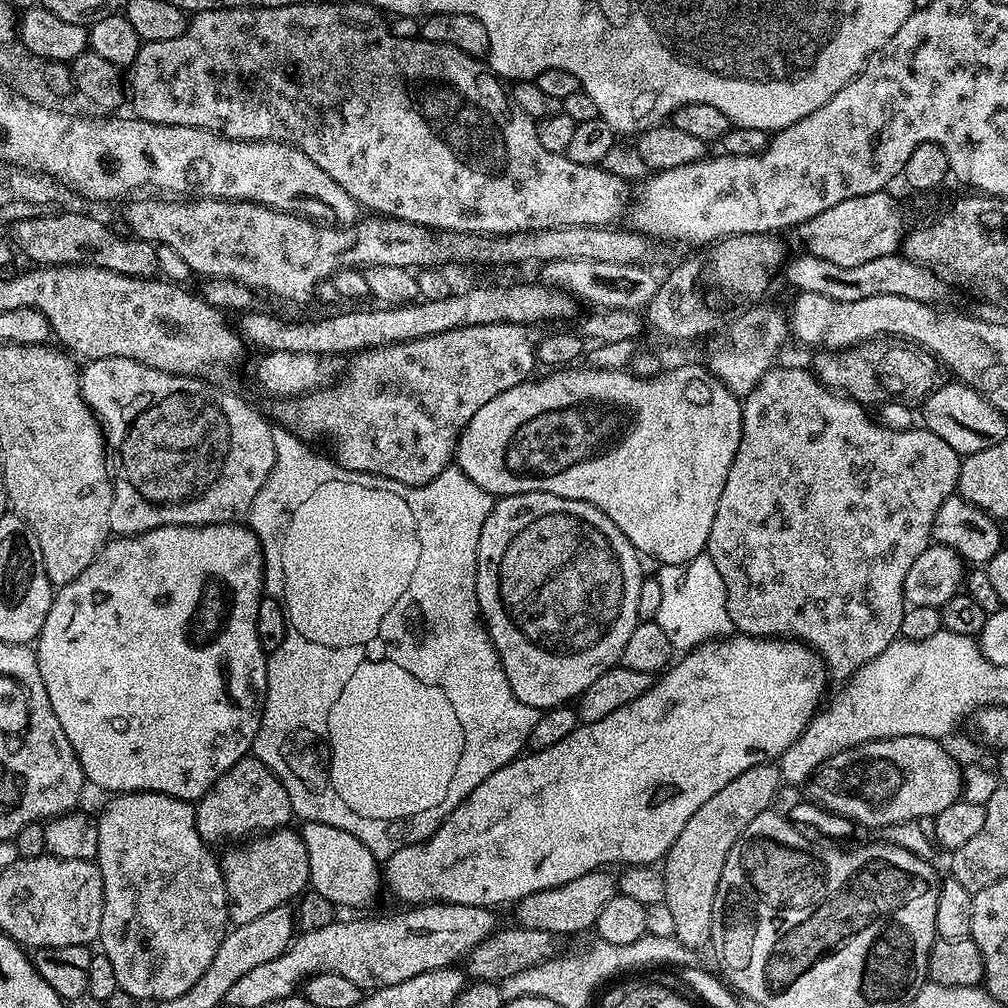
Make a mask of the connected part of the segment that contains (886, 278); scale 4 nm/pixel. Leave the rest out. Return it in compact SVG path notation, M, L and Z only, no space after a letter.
M796 254L789 259L782 269L782 275L796 292L822 294L838 302L858 302L862 298L878 298L878 294L898 294L902 298L914 298L914 302L936 304L944 296L945 281L921 264L915 264L903 254L870 258L862 266L834 266L826 258L807 254Z

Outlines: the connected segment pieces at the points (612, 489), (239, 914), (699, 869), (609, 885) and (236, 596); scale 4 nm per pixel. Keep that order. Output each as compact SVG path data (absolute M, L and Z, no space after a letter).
M703 363L684 364L681 368L661 371L659 376L635 376L630 370L606 370L591 366L569 366L549 371L548 376L541 378L537 384L525 382L498 394L498 398L490 398L474 418L464 427L460 436L460 444L456 447L455 467L461 468L474 482L474 486L482 486L492 497L513 496L527 492L545 492L571 500L584 500L593 504L636 548L641 557L653 556L665 564L686 564L701 555L708 547L710 526L714 526L714 514L718 510L718 498L722 498L722 486L726 486L726 474L730 474L730 466L734 462L734 454L738 450L738 442L742 434L742 404L737 396L726 390L724 383L713 376Z
M295 827L256 834L232 847L219 861L228 895L228 918L233 925L254 922L254 918L262 918L270 910L285 907L291 896L299 897L309 887L310 858L306 858L306 842L302 842Z
M775 763L759 764L746 770L746 774L734 778L734 782L722 786L722 790L718 790L718 794L714 794L714 798L710 798L710 802L698 806L698 810L694 810L690 822L686 822L686 826L682 826L682 834L678 834L674 846L670 846L667 856L662 861L665 882L663 904L670 906L674 917L674 939L678 943L685 944L693 950L700 950L703 944L707 945L711 941L714 894L718 894L718 878L722 878L722 866L726 866L726 858L730 854L734 842L738 842L742 830L746 830L746 826L750 826L750 822L754 822L754 818L758 818L758 814L767 812L773 807L772 799L779 794L780 788L782 789L782 781L779 767Z
M597 870L582 874L582 878L574 878L574 882L566 882L560 888L551 888L550 890L538 890L534 894L530 894L526 898L517 900L514 905L516 911L515 923L522 928L530 930L546 930L550 934L554 934L557 938L564 936L572 936L575 932L584 932L595 929L598 922L598 914L602 914L606 902L610 902L610 898L614 898L618 894L618 880L615 875L611 876L611 871Z
M233 522L231 524L203 524L202 526L194 526L193 524L158 526L154 530L146 530L137 536L116 536L109 539L108 543L104 545L104 549L94 558L94 562L90 562L90 566L86 566L86 570L82 570L82 574L78 574L78 578L74 578L74 582L70 582L65 588L59 589L53 595L52 605L46 614L46 622L42 626L39 637L35 641L34 651L38 662L38 670L42 674L42 682L46 686L46 694L50 698L50 706L54 706L54 714L58 714L58 722L61 724L62 730L66 730L66 738L70 738L70 746L82 766L85 781L91 787L93 784L96 788L105 788L108 794L161 792L162 794L170 794L174 798L196 802L212 789L214 782L218 782L218 778L222 778L222 774L226 774L226 770L230 770L230 766L234 766L234 762L238 762L252 752L252 743L262 722L264 699L268 689L268 656L262 642L258 642L258 626L256 625L258 622L258 606L265 592L264 555L262 554L260 540L254 535L251 528L243 523Z

